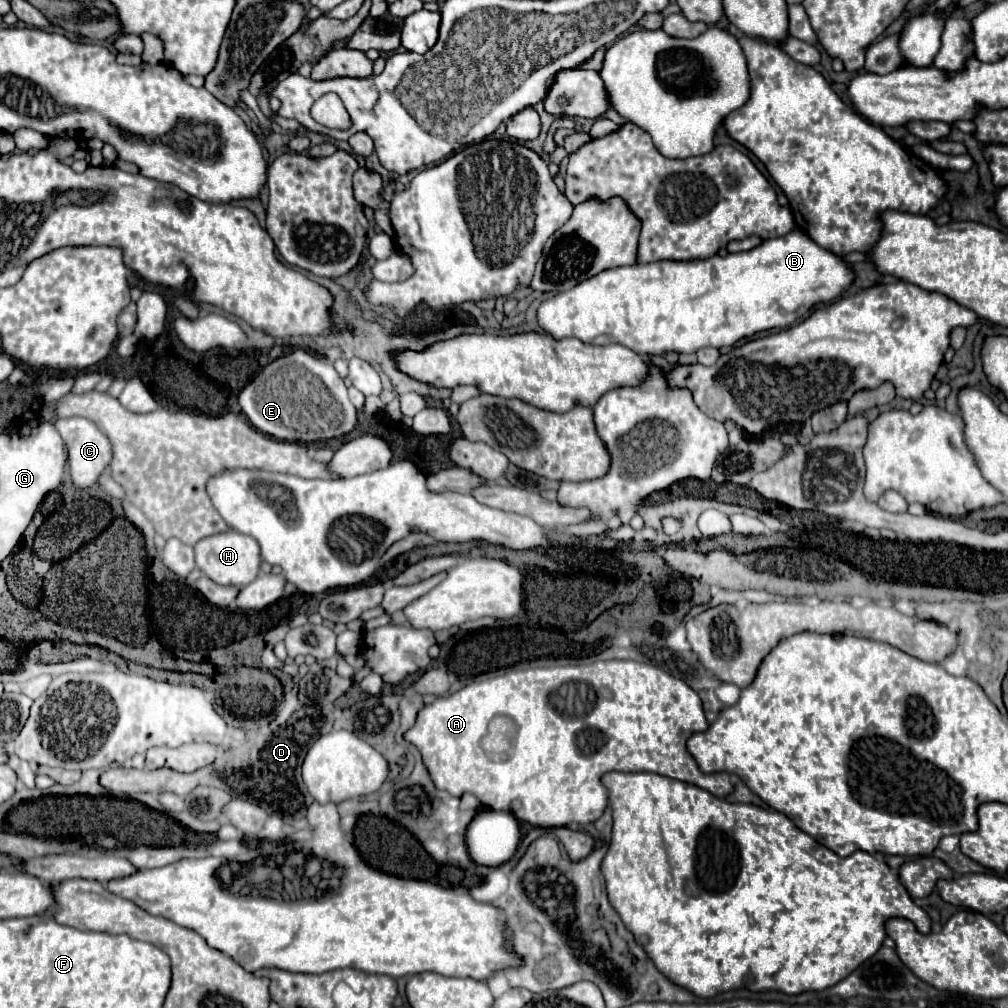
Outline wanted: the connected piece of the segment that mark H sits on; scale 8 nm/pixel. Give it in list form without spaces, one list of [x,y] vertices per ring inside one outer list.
[[[228,530],[216,536],[208,536],[204,540],[200,540],[194,546],[194,554],[196,554],[196,566],[216,584],[222,586],[236,586],[242,588],[246,584],[250,584],[252,580],[256,580],[258,572],[260,572],[260,564],[262,564],[262,556],[260,556],[260,546],[256,544],[254,538]]]

